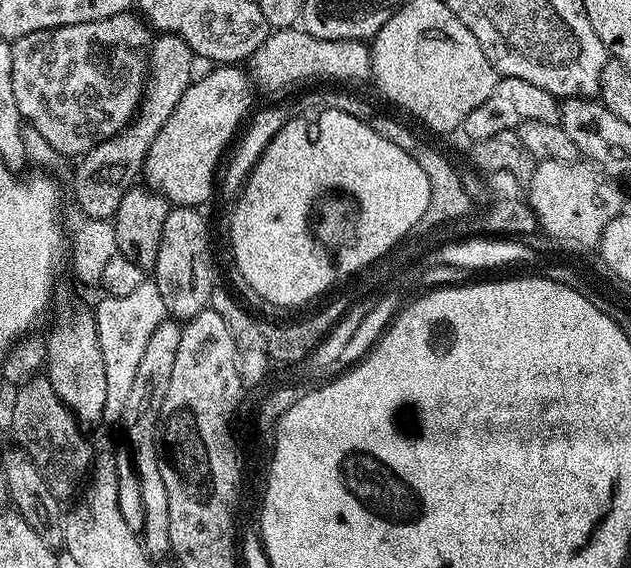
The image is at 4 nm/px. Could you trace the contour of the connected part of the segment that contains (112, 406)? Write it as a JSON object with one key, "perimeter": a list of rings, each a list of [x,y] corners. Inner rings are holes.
{"perimeter":[[[144,279],[139,288],[128,296],[102,296],[102,300],[93,309],[95,324],[98,327],[98,341],[105,362],[105,409],[102,420],[109,425],[118,424],[127,408],[130,390],[133,389],[137,368],[149,339],[157,325],[167,318],[165,303],[154,280]]]}

